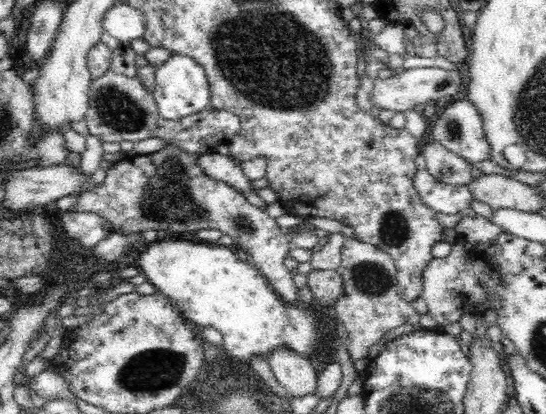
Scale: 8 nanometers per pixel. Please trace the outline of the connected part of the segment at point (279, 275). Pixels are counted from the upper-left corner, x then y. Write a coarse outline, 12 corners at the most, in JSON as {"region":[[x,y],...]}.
{"region":[[199,153],[113,163],[73,206],[119,234],[217,229],[281,300],[287,231]]}

